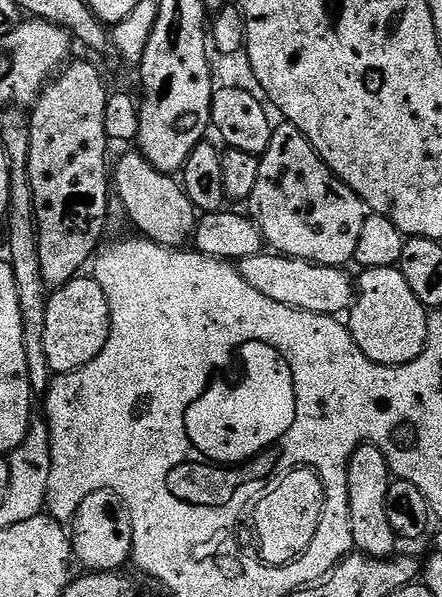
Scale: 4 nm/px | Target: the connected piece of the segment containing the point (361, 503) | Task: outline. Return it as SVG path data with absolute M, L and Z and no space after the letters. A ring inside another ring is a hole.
M364 442L351 455L351 461L347 465L347 514L345 522L351 527L349 538L356 552L372 555L378 559L389 559L396 554L397 536L393 533L393 525L389 525L389 513L385 513L385 497L389 493L392 482L392 472L389 470L387 459L379 447Z

